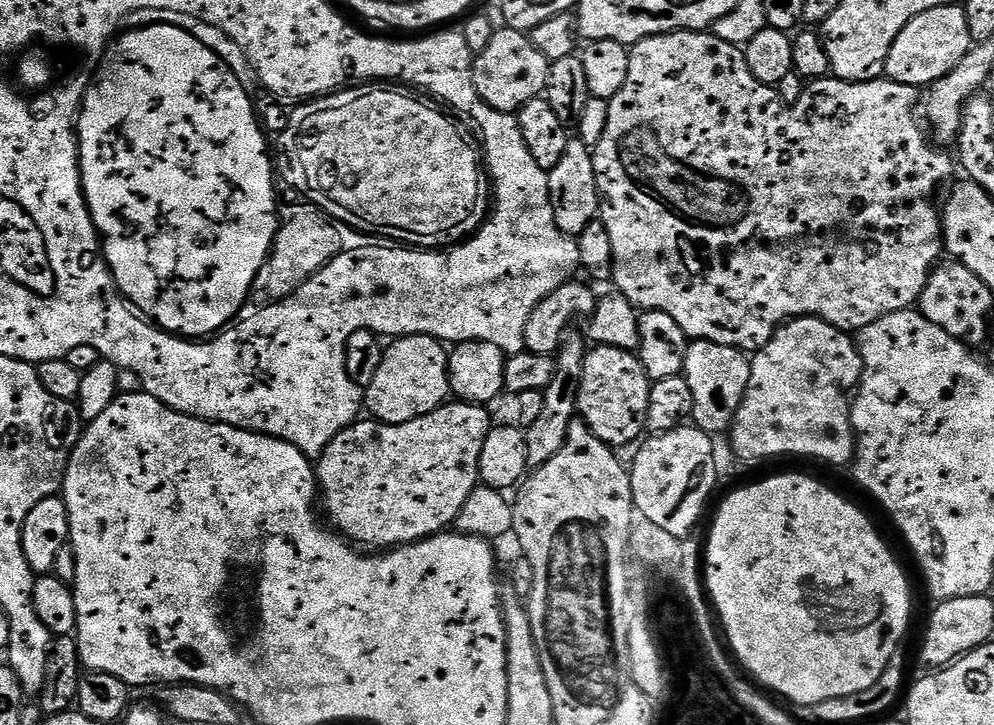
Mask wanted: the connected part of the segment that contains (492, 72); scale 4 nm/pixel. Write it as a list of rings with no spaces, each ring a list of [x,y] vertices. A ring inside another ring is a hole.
[[[500,26],[493,31],[486,50],[475,53],[472,73],[474,90],[478,90],[482,102],[486,102],[499,112],[516,114],[522,106],[526,106],[526,102],[534,102],[534,98],[547,93],[550,62],[546,54],[541,54],[534,47],[529,33]]]

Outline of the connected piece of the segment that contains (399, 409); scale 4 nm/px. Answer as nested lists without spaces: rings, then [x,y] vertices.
[[[401,336],[393,339],[384,349],[374,382],[364,389],[367,415],[381,424],[401,424],[414,422],[414,418],[422,418],[422,414],[430,414],[439,408],[450,396],[448,354],[449,349],[433,336]]]

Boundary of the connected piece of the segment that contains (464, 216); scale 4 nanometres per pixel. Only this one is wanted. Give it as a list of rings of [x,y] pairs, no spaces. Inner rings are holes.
[[[369,75],[359,77],[344,77],[340,84],[333,88],[321,90],[319,94],[310,94],[306,102],[294,107],[289,114],[290,123],[278,137],[278,150],[275,168],[292,186],[305,188],[308,195],[315,196],[325,208],[332,208],[336,217],[344,216],[344,220],[352,220],[352,224],[360,224],[360,228],[371,230],[373,237],[385,236],[385,241],[399,242],[417,250],[440,250],[445,246],[456,246],[469,239],[479,229],[480,225],[498,210],[499,187],[493,173],[492,160],[486,151],[486,142],[482,132],[466,114],[454,110],[441,102],[437,96],[427,96],[423,91],[402,82],[402,78]]]

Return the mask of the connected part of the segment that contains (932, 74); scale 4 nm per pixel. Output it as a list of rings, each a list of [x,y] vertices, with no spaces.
[[[956,2],[950,6],[938,6],[906,22],[902,34],[898,34],[898,38],[894,38],[894,46],[890,46],[884,76],[902,86],[924,90],[946,78],[946,74],[950,74],[950,70],[954,70],[954,66],[958,66],[958,62],[962,62],[973,47],[963,7]]]

